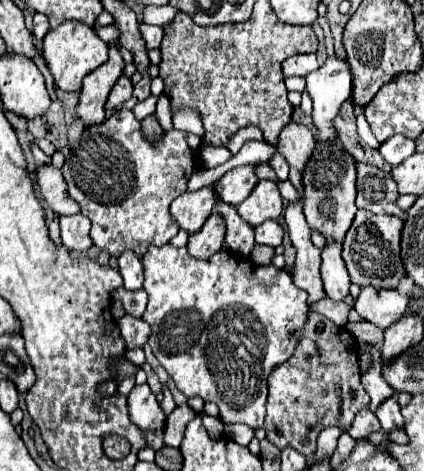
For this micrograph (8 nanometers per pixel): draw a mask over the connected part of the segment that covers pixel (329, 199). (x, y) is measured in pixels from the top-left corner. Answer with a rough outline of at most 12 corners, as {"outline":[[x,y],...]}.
{"outline":[[316,144],[304,170],[312,230],[342,242],[356,214],[354,158]]}

